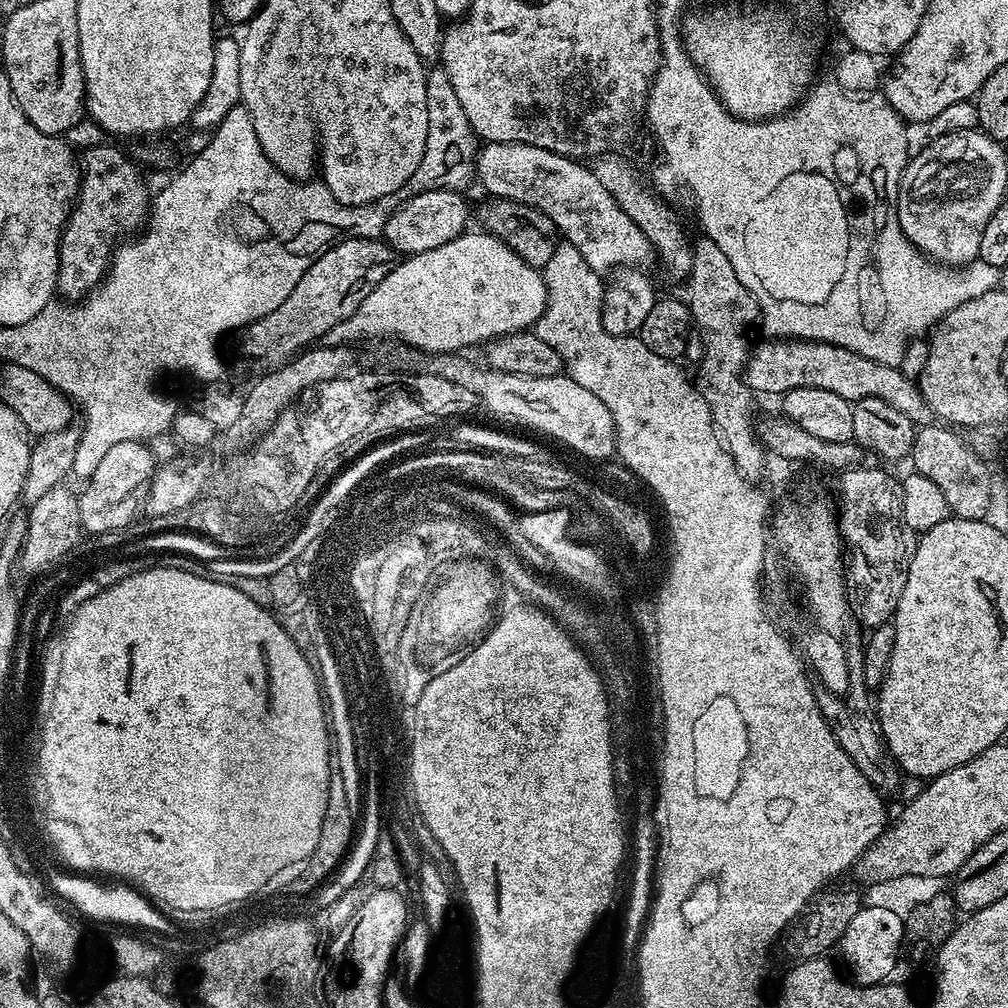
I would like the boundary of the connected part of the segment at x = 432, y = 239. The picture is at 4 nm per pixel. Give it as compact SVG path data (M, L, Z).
M455 189L426 191L412 197L401 208L390 215L385 224L383 239L391 248L405 255L416 255L426 250L436 249L465 231L468 220L468 206Z

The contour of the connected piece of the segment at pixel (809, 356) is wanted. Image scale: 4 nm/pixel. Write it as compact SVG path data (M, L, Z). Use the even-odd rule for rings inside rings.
M776 338L763 342L757 349L753 349L743 377L753 393L783 396L790 390L804 388L827 390L850 402L864 397L880 397L906 414L915 427L921 428L935 421L932 407L924 400L915 381L904 376L895 365L876 363L845 347L819 340Z

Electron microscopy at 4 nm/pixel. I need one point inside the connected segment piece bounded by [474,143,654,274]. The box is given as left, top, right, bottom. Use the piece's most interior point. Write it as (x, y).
(582, 208)

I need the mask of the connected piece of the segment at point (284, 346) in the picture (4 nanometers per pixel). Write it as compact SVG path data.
M344 238L327 248L310 270L298 278L294 290L290 290L290 298L242 337L244 352L250 361L256 362L265 356L280 359L288 352L299 354L315 345L319 341L316 339L326 335L335 324L336 327L343 325L375 290L378 282L382 282L388 254L389 249L375 239Z

